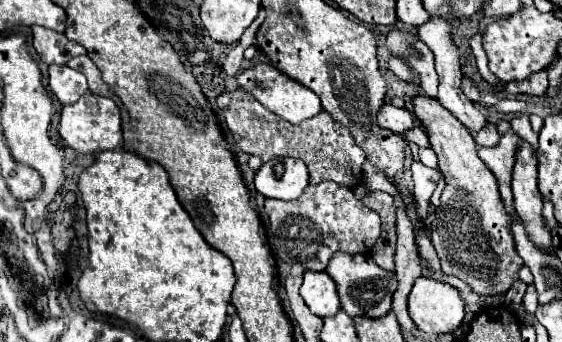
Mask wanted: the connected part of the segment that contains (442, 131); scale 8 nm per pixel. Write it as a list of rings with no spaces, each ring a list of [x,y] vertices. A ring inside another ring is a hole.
[[[418,94],[412,98],[412,108],[414,108],[416,118],[420,118],[420,122],[422,122],[424,130],[430,138],[430,146],[438,156],[438,168],[446,180],[446,190],[442,192],[442,206],[436,210],[436,214],[434,214],[436,218],[432,220],[432,226],[430,226],[430,238],[432,238],[432,244],[434,244],[436,254],[440,258],[442,272],[448,276],[460,278],[476,294],[482,294],[482,296],[502,294],[512,286],[514,280],[518,280],[518,268],[522,266],[522,260],[514,248],[514,240],[510,234],[510,222],[512,220],[510,220],[510,216],[504,210],[504,204],[500,200],[496,178],[486,168],[486,164],[480,160],[476,142],[474,142],[472,134],[468,132],[468,128],[464,128],[464,124],[460,124],[456,120],[456,116],[452,116],[452,112],[448,112],[440,104],[438,98]]]

